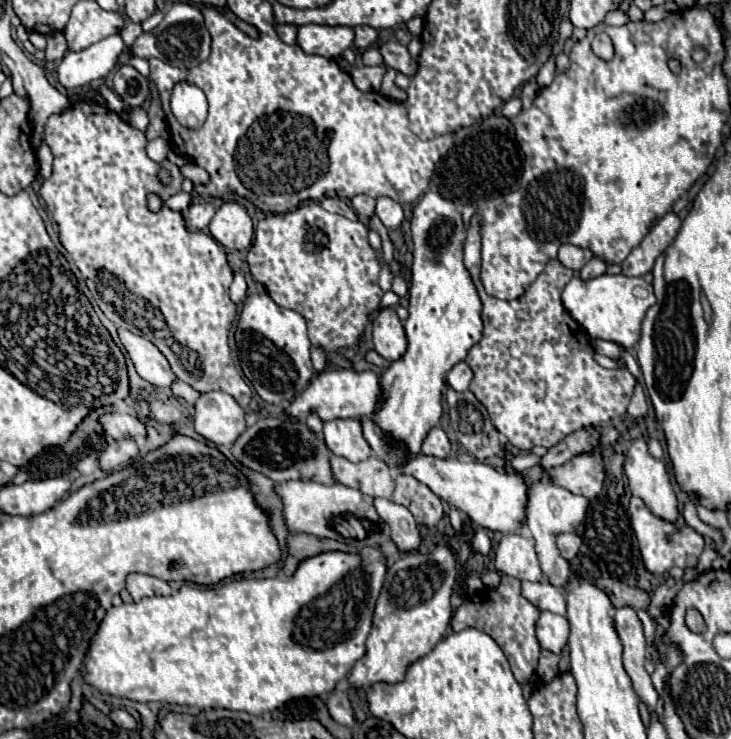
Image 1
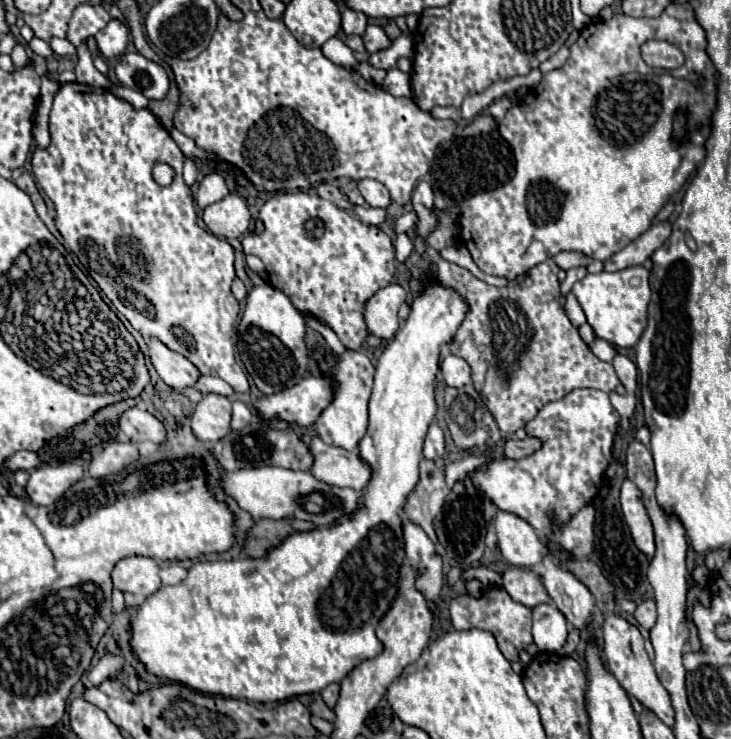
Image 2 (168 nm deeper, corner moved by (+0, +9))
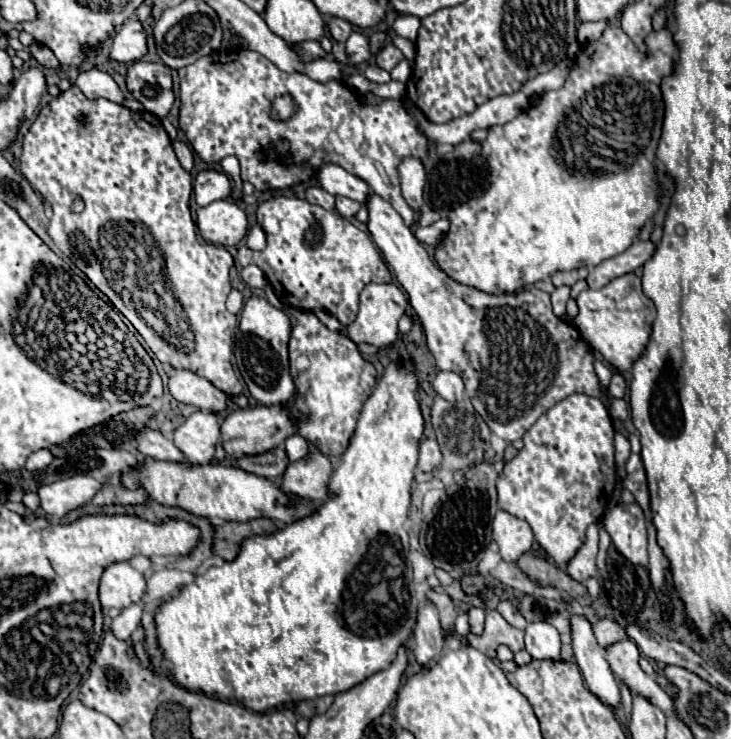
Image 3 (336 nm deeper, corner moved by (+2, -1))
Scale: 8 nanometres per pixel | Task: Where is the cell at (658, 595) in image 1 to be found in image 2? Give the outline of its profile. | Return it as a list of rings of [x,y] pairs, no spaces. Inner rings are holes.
[[[645,599],[637,609],[635,609],[635,619],[641,627],[645,627],[647,631],[655,625],[657,621],[657,605],[653,599]]]

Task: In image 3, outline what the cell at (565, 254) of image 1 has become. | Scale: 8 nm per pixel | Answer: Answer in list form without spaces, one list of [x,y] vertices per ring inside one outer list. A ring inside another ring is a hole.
[[[575,269],[573,271],[559,271],[559,273],[553,275],[553,285],[555,287],[561,287],[561,285],[569,285],[571,287],[577,279],[579,279],[579,275],[577,275]]]

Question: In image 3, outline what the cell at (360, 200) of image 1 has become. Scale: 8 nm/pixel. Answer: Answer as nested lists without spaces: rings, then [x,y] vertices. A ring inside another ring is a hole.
[[[335,197],[335,209],[345,217],[345,219],[351,219],[355,217],[355,213],[361,209],[361,203],[349,199],[349,197]]]

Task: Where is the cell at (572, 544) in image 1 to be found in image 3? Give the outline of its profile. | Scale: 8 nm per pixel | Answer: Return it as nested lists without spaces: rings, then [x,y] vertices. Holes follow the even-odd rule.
[[[591,525],[587,529],[587,541],[567,565],[567,575],[571,575],[579,583],[585,583],[587,579],[595,577],[597,575],[597,565],[595,565],[597,545],[599,545],[599,527]]]

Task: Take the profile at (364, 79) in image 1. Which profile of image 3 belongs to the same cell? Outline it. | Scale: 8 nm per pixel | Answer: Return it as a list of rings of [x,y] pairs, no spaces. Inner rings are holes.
[[[387,43],[383,49],[381,49],[381,53],[377,55],[377,65],[381,67],[381,69],[385,69],[385,71],[391,71],[399,61],[403,59],[403,53],[393,45],[393,43]]]

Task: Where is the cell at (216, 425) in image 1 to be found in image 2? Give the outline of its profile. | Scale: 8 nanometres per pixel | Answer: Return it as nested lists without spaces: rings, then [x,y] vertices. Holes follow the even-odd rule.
[[[215,393],[205,395],[195,407],[191,427],[201,441],[215,443],[223,439],[231,431],[231,401]]]

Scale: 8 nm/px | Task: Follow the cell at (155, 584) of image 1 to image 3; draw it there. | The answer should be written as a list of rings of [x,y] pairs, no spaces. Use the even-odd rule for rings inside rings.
[[[113,563],[101,575],[99,601],[105,611],[111,607],[125,609],[131,603],[141,601],[143,593],[145,593],[143,573],[139,573],[127,563]]]

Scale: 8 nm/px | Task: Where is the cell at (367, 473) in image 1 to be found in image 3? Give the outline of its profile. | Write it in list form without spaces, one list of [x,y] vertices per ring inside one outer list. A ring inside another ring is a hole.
[[[315,449],[307,453],[303,459],[289,463],[277,485],[287,495],[297,495],[301,499],[323,503],[329,495],[327,481],[331,473],[333,473],[331,461],[321,451]]]

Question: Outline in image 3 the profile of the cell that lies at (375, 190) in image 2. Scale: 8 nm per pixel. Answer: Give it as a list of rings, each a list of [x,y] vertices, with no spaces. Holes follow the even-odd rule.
[[[335,163],[321,165],[315,179],[331,195],[343,195],[343,197],[355,199],[359,203],[365,203],[367,195],[371,193],[369,185],[363,179],[347,173],[343,167],[339,167]]]

